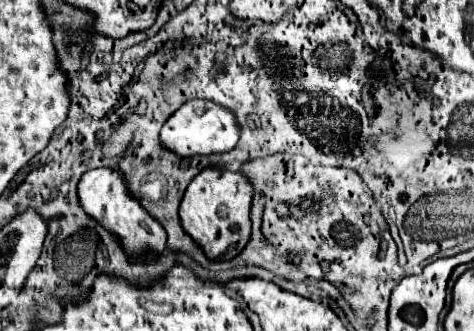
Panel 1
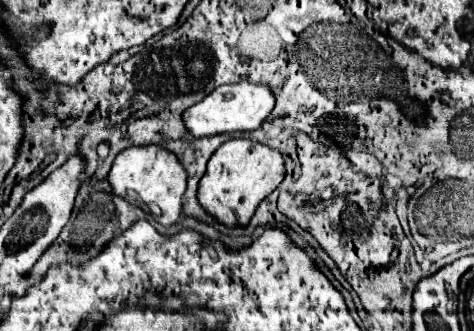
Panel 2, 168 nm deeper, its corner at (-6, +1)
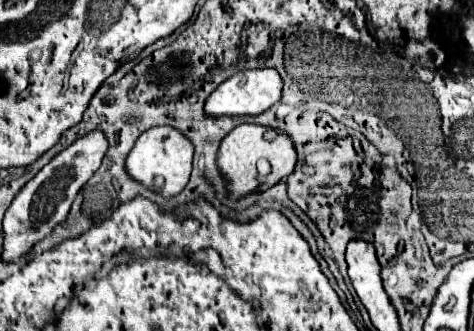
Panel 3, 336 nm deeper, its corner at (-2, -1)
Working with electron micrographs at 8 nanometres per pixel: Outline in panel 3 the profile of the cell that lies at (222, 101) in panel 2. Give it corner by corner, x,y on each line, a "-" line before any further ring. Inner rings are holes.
256,68
236,72
228,80
224,80
206,100
206,114
210,116
236,116
236,114
260,114
274,106
280,100
282,92
282,78
274,68

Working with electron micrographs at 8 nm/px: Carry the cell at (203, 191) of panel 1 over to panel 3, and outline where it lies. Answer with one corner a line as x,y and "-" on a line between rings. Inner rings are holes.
240,124
236,126
220,144
220,154
218,154
218,164
222,168
222,172
228,176
230,180
230,192
232,198
240,198
252,190
266,190
274,184
278,184
280,180
288,178
298,162
298,154
296,148
292,144
292,138
288,138
288,134
274,130
274,128
266,128
266,126
258,126
258,124
-
260,158
266,158
272,166
270,174
260,176
256,162

